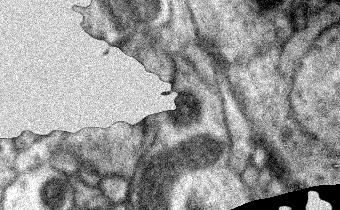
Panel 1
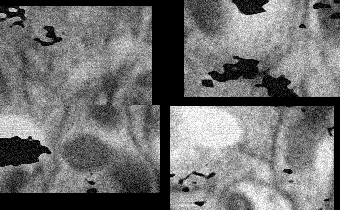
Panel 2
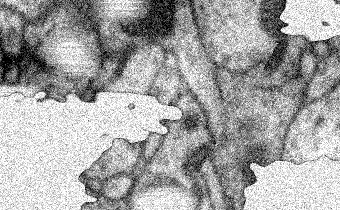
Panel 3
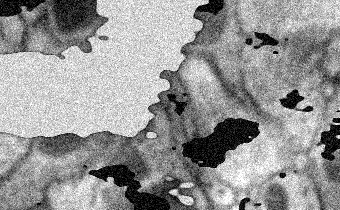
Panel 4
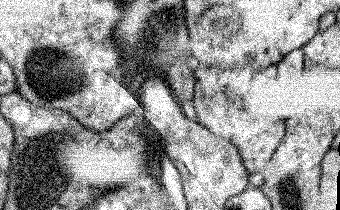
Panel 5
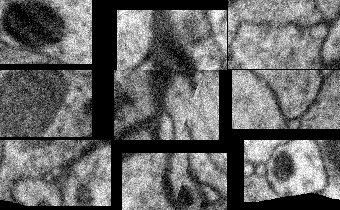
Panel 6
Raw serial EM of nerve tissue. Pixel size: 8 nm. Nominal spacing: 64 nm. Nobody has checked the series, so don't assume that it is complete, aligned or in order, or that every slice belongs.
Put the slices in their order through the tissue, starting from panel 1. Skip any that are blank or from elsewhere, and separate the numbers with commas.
1, 2, 3, 4, 5, 6

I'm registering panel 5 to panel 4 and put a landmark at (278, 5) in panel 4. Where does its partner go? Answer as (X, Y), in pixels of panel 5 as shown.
(227, 24)

